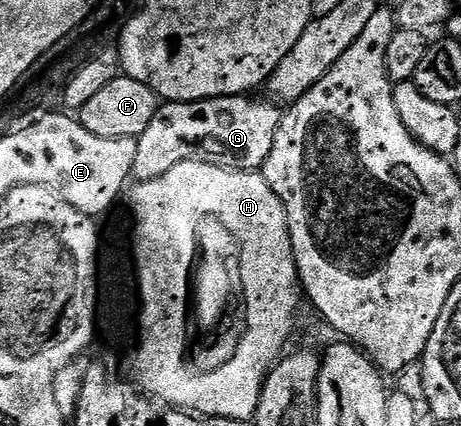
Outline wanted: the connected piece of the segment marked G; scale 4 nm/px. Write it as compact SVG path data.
M233 94L223 98L205 98L199 102L166 102L159 105L148 128L144 128L144 132L137 137L133 177L138 182L151 182L181 162L207 162L243 172L261 171L268 154L272 152L272 140L276 140L283 111L273 101L265 102L262 98L254 97L258 96Z

